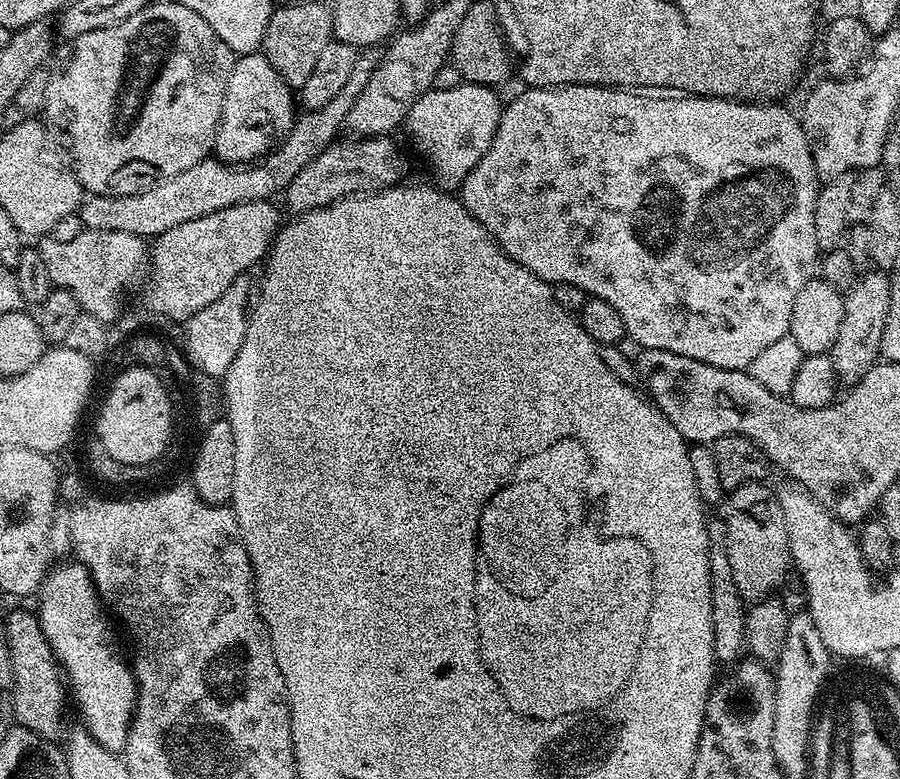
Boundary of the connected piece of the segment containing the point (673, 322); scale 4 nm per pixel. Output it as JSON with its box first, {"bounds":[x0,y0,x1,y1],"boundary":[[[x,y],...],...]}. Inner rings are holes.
{"bounds":[458,84,821,370],"boundary":[[[565,84],[565,85],[563,85],[563,86],[549,86],[549,87],[547,87],[547,88],[534,88],[534,87],[531,87],[531,86],[528,86],[528,87],[525,87],[525,88],[524,88],[524,89],[523,89],[523,90],[524,90],[524,91],[525,91],[525,92],[520,92],[520,93],[518,93],[518,94],[517,94],[517,96],[516,96],[516,97],[514,97],[514,98],[513,98],[513,100],[512,100],[512,101],[510,101],[510,102],[509,102],[509,104],[508,104],[508,101],[507,101],[507,103],[505,103],[505,104],[504,104],[504,105],[503,105],[503,108],[502,108],[502,111],[501,111],[501,114],[500,114],[500,121],[499,121],[499,122],[498,122],[498,130],[497,130],[497,131],[496,131],[496,133],[495,133],[495,134],[494,134],[494,138],[493,138],[493,139],[492,139],[492,141],[491,141],[491,142],[490,142],[490,146],[489,146],[489,147],[488,147],[488,149],[487,149],[487,150],[486,150],[486,154],[482,154],[482,162],[478,162],[478,166],[474,166],[474,170],[470,170],[470,174],[469,174],[469,175],[468,175],[468,177],[466,177],[466,178],[465,178],[465,180],[464,180],[464,183],[463,183],[463,184],[461,184],[461,185],[460,185],[460,187],[459,187],[459,189],[458,189],[458,199],[460,199],[460,201],[462,201],[462,202],[463,202],[463,203],[464,203],[464,205],[465,205],[465,206],[466,206],[466,210],[467,210],[467,211],[468,211],[468,212],[469,212],[469,214],[470,214],[470,215],[471,215],[471,216],[472,216],[472,217],[474,217],[474,219],[475,219],[475,220],[477,220],[477,222],[478,222],[478,223],[480,223],[480,224],[481,224],[481,225],[482,225],[482,226],[483,226],[483,227],[484,227],[484,229],[485,229],[485,230],[487,230],[487,231],[488,231],[488,232],[489,232],[489,234],[490,234],[490,235],[492,235],[492,237],[494,237],[494,238],[495,238],[495,239],[496,239],[496,243],[497,243],[497,244],[499,244],[499,245],[500,245],[500,248],[501,248],[501,249],[502,249],[502,250],[503,250],[503,251],[504,251],[504,252],[505,252],[505,254],[507,254],[507,256],[509,256],[509,257],[510,257],[510,258],[514,258],[514,262],[518,262],[518,263],[519,263],[519,264],[521,264],[521,265],[522,265],[522,266],[526,266],[526,270],[530,270],[530,271],[531,271],[531,272],[532,272],[532,273],[533,273],[533,274],[535,274],[535,275],[536,275],[536,277],[538,277],[538,279],[539,279],[539,280],[546,280],[546,281],[548,281],[548,283],[549,283],[549,284],[551,284],[551,285],[553,285],[553,286],[555,286],[555,285],[558,285],[558,284],[561,284],[561,283],[562,283],[562,282],[570,282],[570,283],[571,283],[571,284],[573,284],[573,285],[574,285],[574,286],[578,286],[578,287],[579,287],[579,288],[580,288],[580,289],[582,289],[582,291],[583,291],[583,292],[587,292],[587,293],[588,293],[588,295],[589,295],[589,296],[597,296],[597,297],[598,297],[598,298],[602,298],[602,302],[610,302],[610,306],[614,306],[614,310],[618,310],[618,314],[619,314],[619,315],[620,315],[620,317],[622,317],[622,322],[623,322],[623,323],[624,323],[624,331],[625,331],[625,333],[627,333],[627,335],[628,335],[628,336],[629,336],[629,337],[631,337],[631,336],[633,336],[633,338],[634,338],[634,339],[636,339],[636,340],[637,340],[637,342],[638,342],[638,343],[640,343],[640,345],[639,345],[639,347],[640,347],[640,348],[641,348],[641,349],[646,349],[646,348],[657,348],[657,349],[658,349],[658,350],[670,350],[670,351],[671,351],[671,352],[673,352],[673,353],[674,353],[674,354],[682,354],[682,355],[683,355],[683,356],[685,356],[685,357],[686,357],[686,358],[694,358],[694,359],[695,359],[695,360],[697,360],[697,361],[698,361],[698,362],[706,362],[706,363],[707,363],[707,364],[709,364],[709,365],[710,365],[710,366],[718,366],[718,367],[719,367],[719,368],[739,368],[739,369],[741,369],[741,370],[744,370],[744,369],[747,369],[747,368],[748,368],[748,367],[749,367],[749,366],[751,366],[751,365],[752,365],[752,363],[753,363],[753,362],[754,362],[754,358],[758,358],[758,354],[762,354],[762,350],[766,350],[766,346],[774,346],[774,342],[778,342],[778,338],[782,338],[782,337],[783,337],[783,336],[786,336],[786,335],[789,335],[789,333],[790,333],[790,313],[791,313],[791,312],[793,312],[793,311],[794,311],[794,298],[798,298],[798,293],[800,293],[800,292],[801,292],[801,291],[802,291],[802,286],[806,286],[806,282],[810,282],[810,281],[811,281],[811,280],[813,280],[813,278],[814,278],[814,277],[815,277],[815,276],[816,276],[816,275],[817,275],[817,272],[818,272],[818,257],[819,257],[819,256],[820,256],[820,255],[821,255],[821,250],[820,250],[820,247],[819,247],[819,246],[818,246],[818,242],[817,242],[817,241],[816,241],[816,239],[815,239],[815,238],[814,238],[814,202],[815,202],[815,201],[816,201],[816,194],[817,194],[817,191],[818,191],[818,181],[817,181],[817,179],[816,179],[816,167],[815,167],[815,166],[814,166],[814,162],[813,162],[813,161],[812,161],[812,151],[811,151],[811,150],[810,150],[810,146],[809,146],[809,145],[808,145],[808,139],[807,139],[807,138],[806,138],[806,134],[805,134],[805,133],[804,133],[804,128],[803,128],[803,127],[802,127],[802,125],[801,125],[801,124],[800,124],[800,118],[799,118],[799,115],[797,115],[797,113],[796,113],[796,112],[795,112],[795,111],[793,111],[793,112],[791,112],[791,110],[790,110],[790,109],[788,109],[788,108],[783,108],[783,107],[784,107],[784,106],[785,106],[785,105],[784,105],[784,104],[783,104],[783,103],[780,103],[780,102],[741,102],[741,101],[738,101],[738,100],[722,100],[722,99],[720,99],[720,97],[719,97],[719,96],[693,96],[693,95],[691,95],[691,94],[641,94],[641,93],[640,93],[640,92],[639,92],[639,91],[636,91],[636,90],[621,90],[621,89],[618,89],[618,88],[605,88],[605,87],[603,87],[603,86],[601,86],[601,85],[599,85],[599,84]]]}

